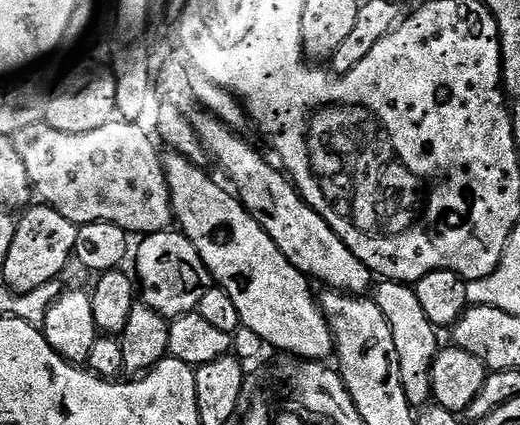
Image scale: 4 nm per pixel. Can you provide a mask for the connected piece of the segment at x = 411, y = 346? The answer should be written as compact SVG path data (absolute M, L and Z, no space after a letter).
M383 280L376 294L380 311L384 311L384 319L392 327L392 339L396 339L396 355L400 355L400 379L404 379L404 395L408 395L410 404L425 407L431 404L434 396L432 389L432 367L438 355L440 342L439 330L424 315L424 307L420 299L416 299L416 291L409 284L400 281Z

